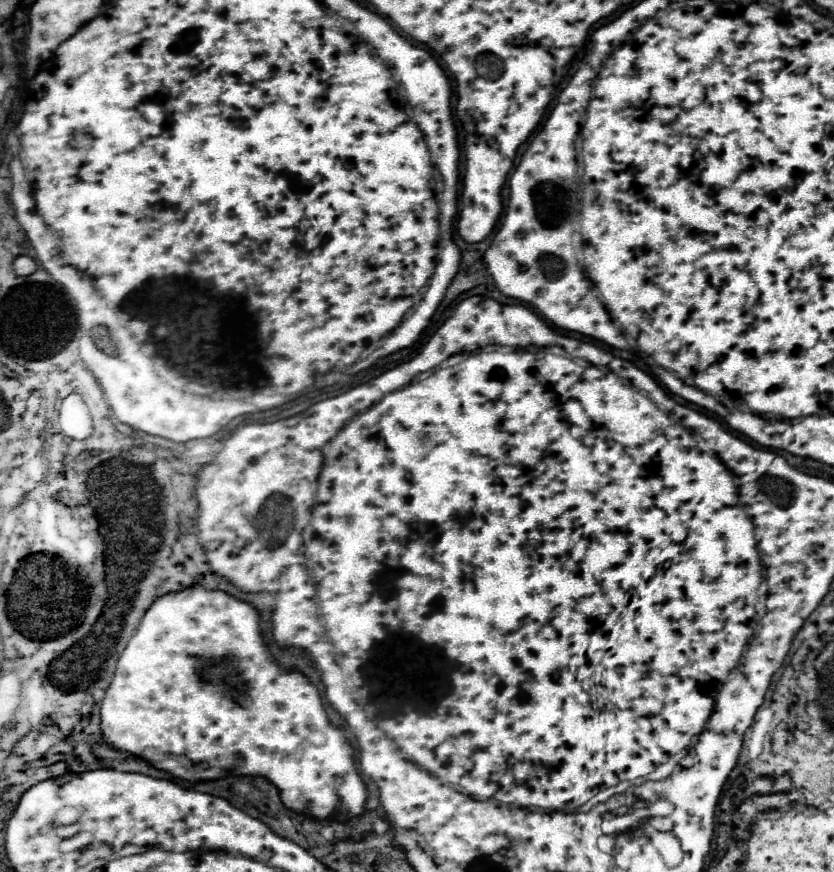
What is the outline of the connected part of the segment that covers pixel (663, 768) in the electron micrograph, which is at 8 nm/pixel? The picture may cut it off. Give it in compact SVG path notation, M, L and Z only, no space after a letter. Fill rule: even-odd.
M685 749L684 751L672 756L668 762L658 766L656 770L649 774L651 775L651 781L664 780L670 776L673 773L675 767L678 765L678 762L680 762L680 760L684 758L687 753L688 749Z

